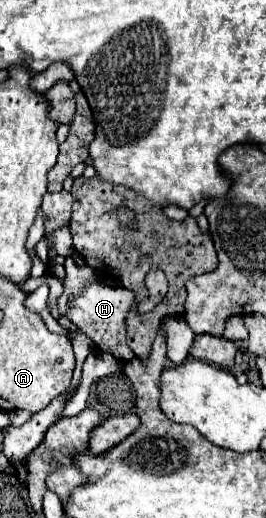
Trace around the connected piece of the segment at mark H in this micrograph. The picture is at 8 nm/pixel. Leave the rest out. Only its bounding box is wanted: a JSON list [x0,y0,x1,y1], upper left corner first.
[67,283,135,363]

